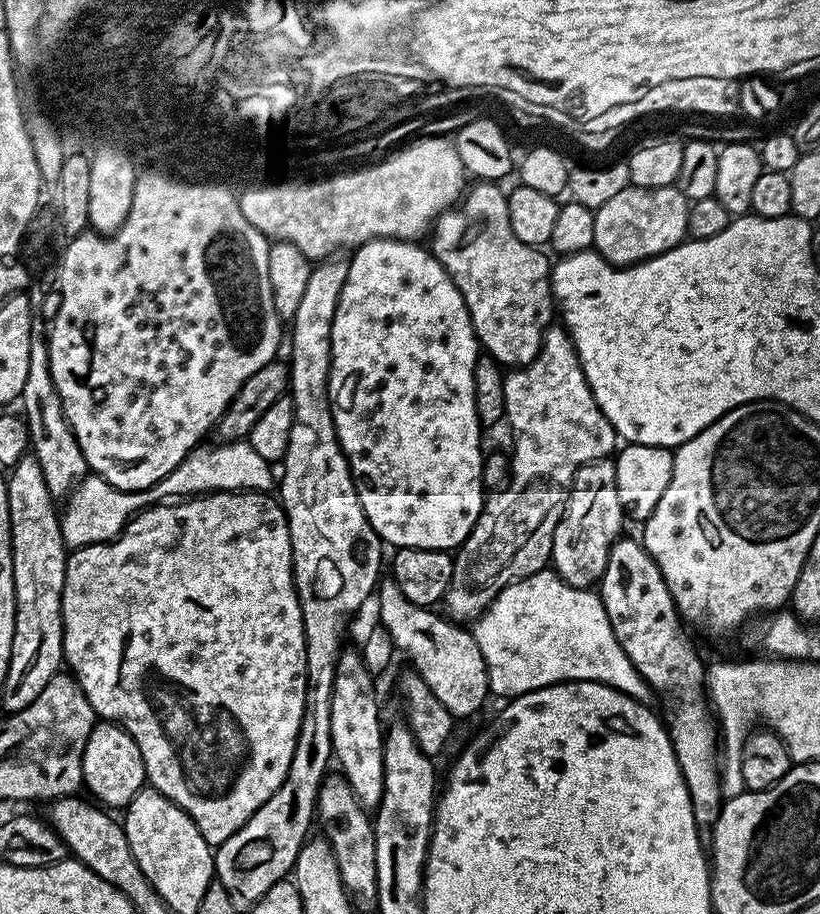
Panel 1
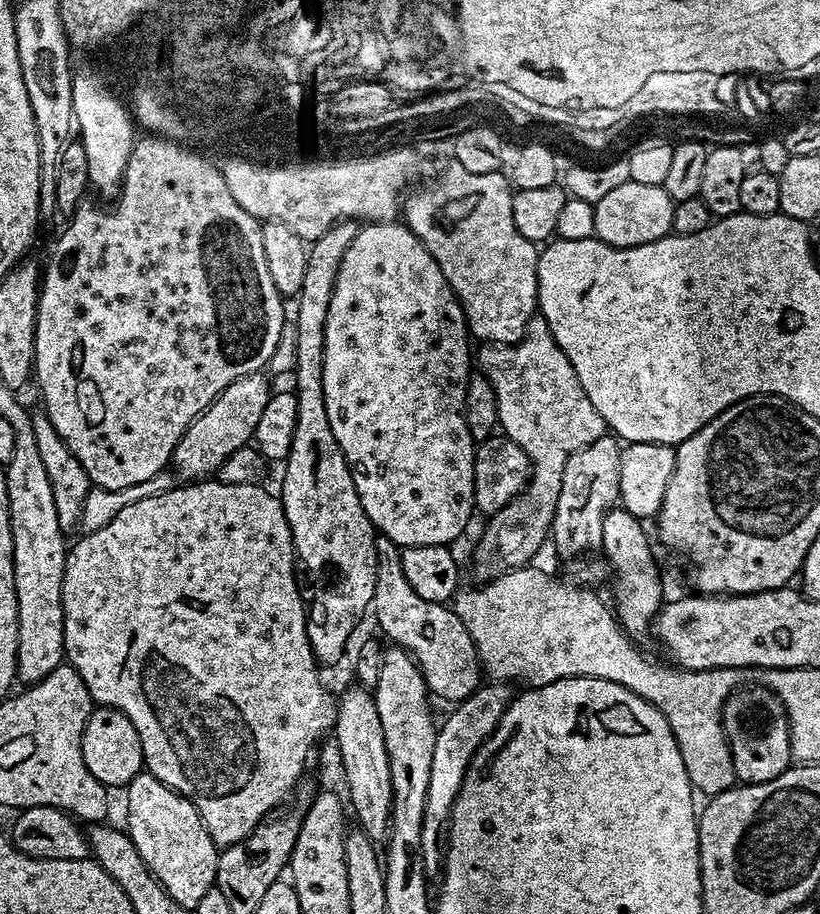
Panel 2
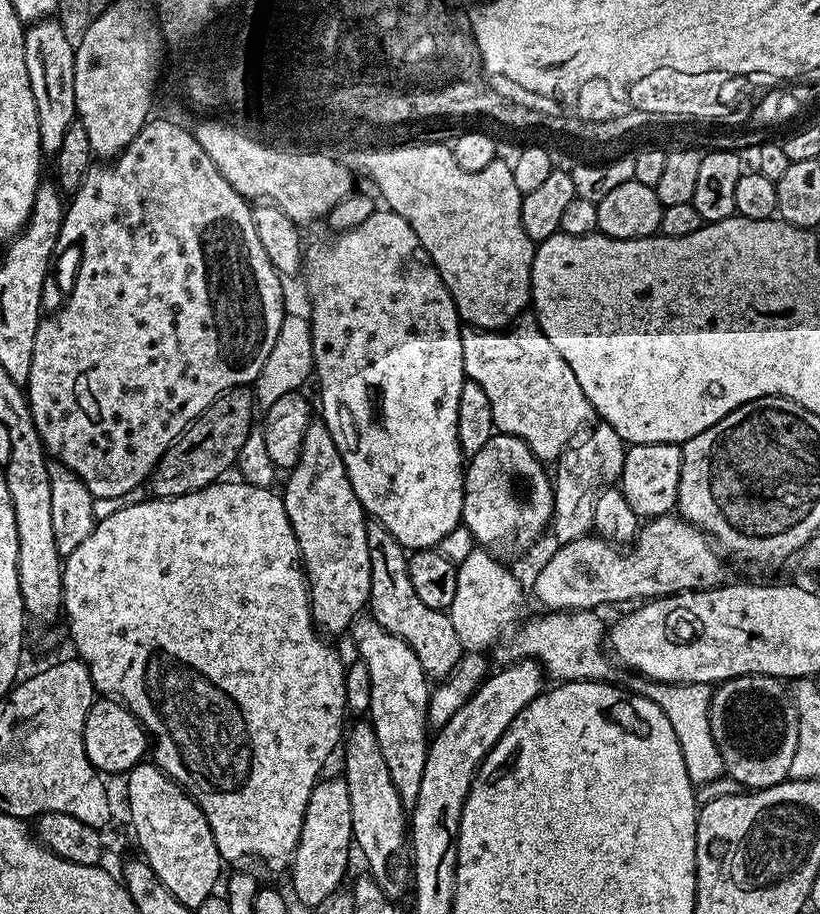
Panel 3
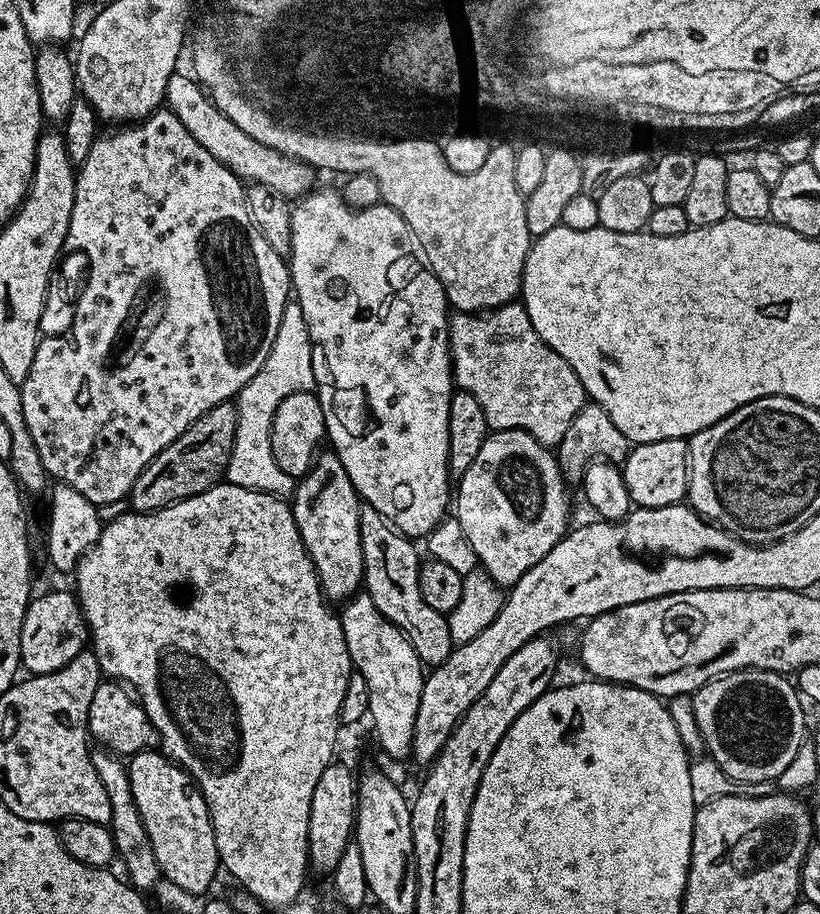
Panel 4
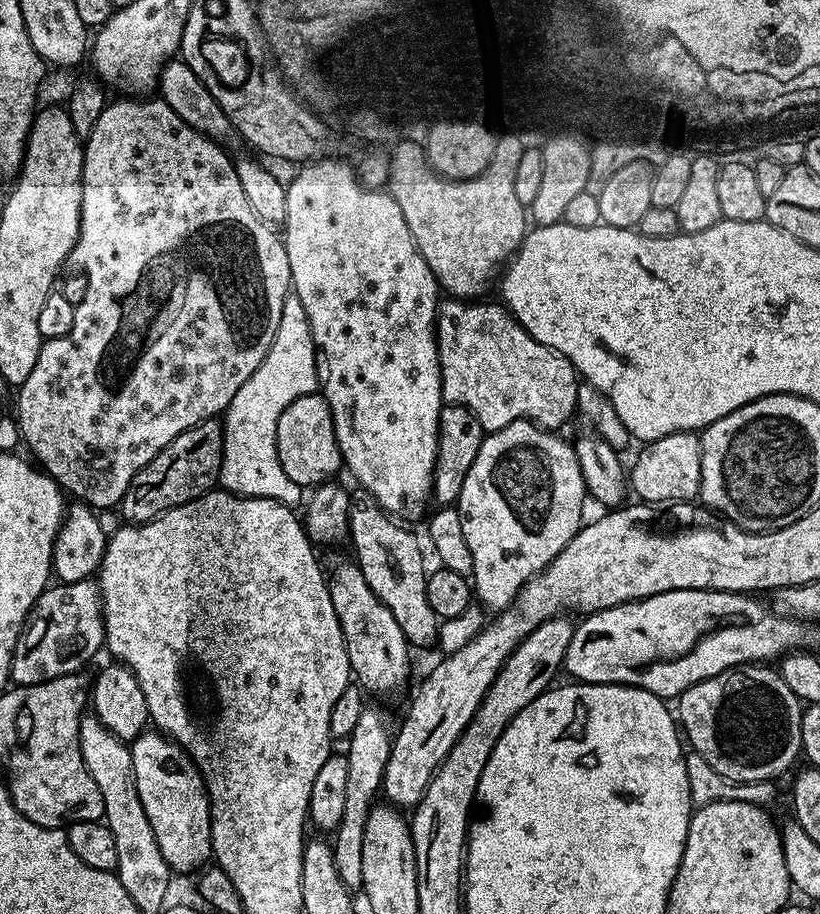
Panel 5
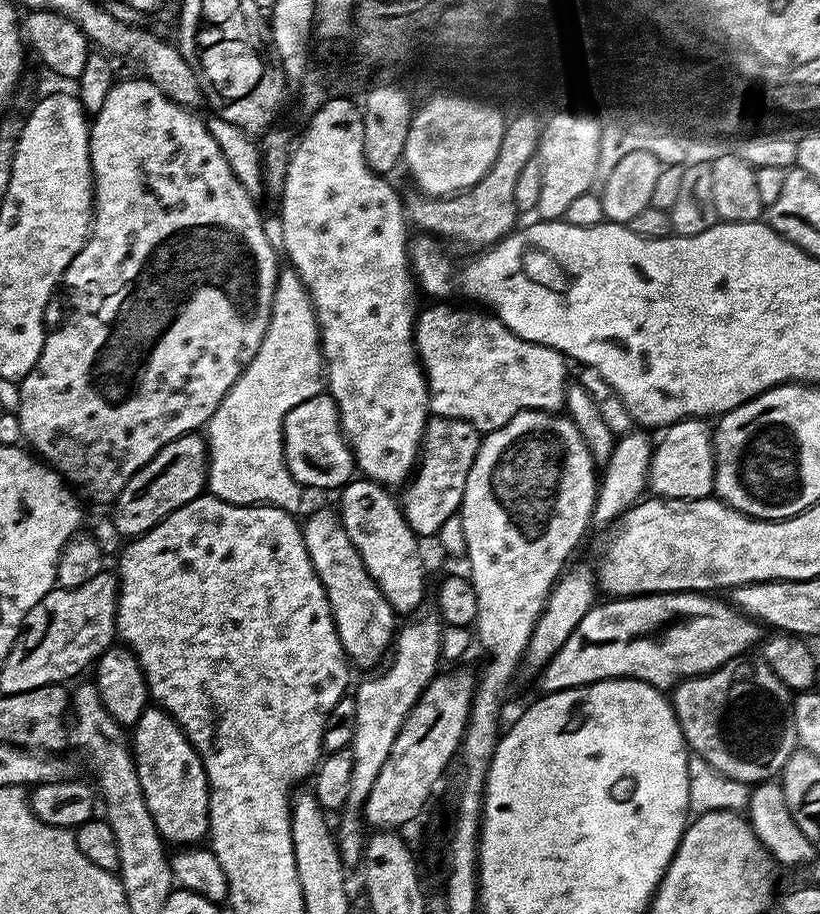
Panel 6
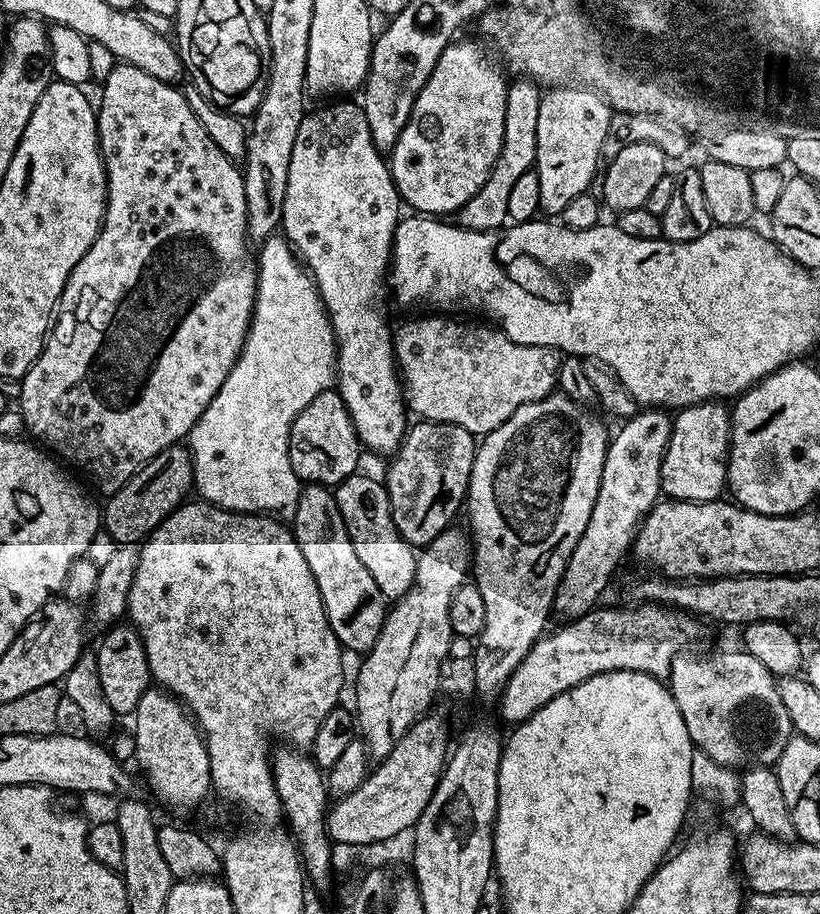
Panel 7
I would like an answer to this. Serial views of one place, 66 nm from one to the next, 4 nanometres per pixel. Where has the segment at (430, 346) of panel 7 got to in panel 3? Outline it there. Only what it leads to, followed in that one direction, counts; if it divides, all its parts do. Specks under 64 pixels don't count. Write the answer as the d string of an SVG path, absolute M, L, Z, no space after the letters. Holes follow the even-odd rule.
M535 311L521 312L507 330L465 331L462 362L465 377L478 382L478 386L482 386L482 390L486 392L486 398L490 398L490 410L494 410L496 432L506 436L517 436L522 442L526 442L526 446L530 446L530 450L540 460L559 460L564 449L581 435L580 427L588 419L593 419L592 403L586 398L582 386L578 386L578 378L574 378L574 370L570 370L566 358L558 354L558 349L540 329Z

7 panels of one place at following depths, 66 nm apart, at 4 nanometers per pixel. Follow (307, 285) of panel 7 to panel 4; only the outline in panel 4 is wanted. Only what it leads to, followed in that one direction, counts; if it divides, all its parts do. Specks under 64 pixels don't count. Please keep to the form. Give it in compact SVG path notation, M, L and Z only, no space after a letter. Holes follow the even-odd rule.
M289 302L284 308L274 346L262 370L258 370L258 374L254 374L254 378L246 382L235 401L238 426L226 473L227 483L253 488L259 492L270 492L281 498L291 497L294 478L286 474L282 466L278 466L278 462L274 462L270 430L274 422L274 410L278 410L278 402L282 402L282 398L290 398L290 394L313 391L316 382L312 365L313 351L312 339L306 330L306 318L302 318L302 306Z

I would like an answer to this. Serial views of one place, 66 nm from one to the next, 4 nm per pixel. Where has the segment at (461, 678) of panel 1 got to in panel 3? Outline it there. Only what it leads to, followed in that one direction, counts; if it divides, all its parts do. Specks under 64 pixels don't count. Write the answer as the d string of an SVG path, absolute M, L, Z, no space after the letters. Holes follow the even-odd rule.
M375 522L368 525L368 545L370 546L370 615L390 634L401 636L418 654L422 670L430 678L447 678L458 666L461 656L466 652L460 645L458 630L450 622L447 611L430 610L414 594L414 585L410 582L408 569L409 553L400 545L398 538L386 530L386 526Z

